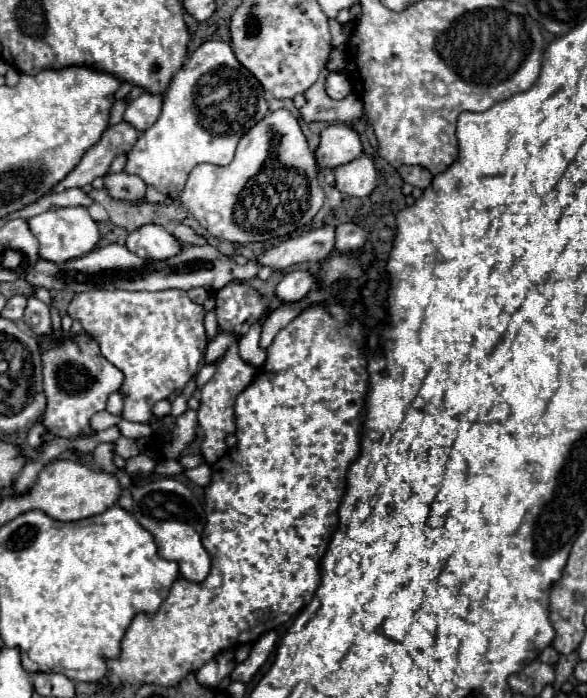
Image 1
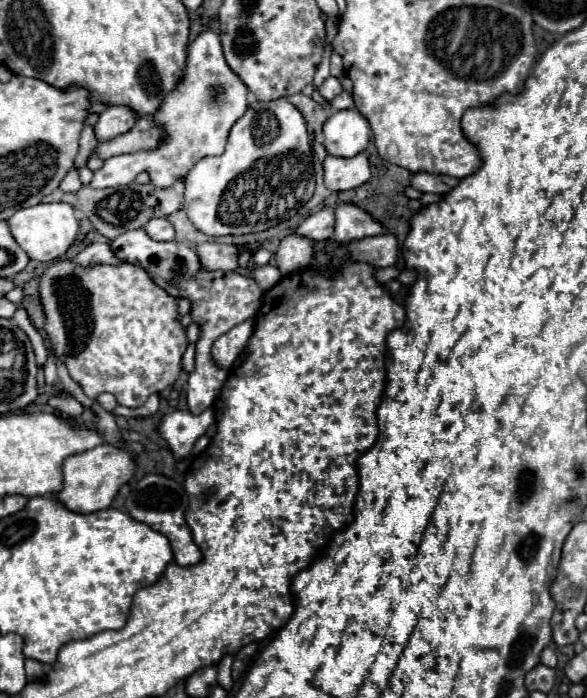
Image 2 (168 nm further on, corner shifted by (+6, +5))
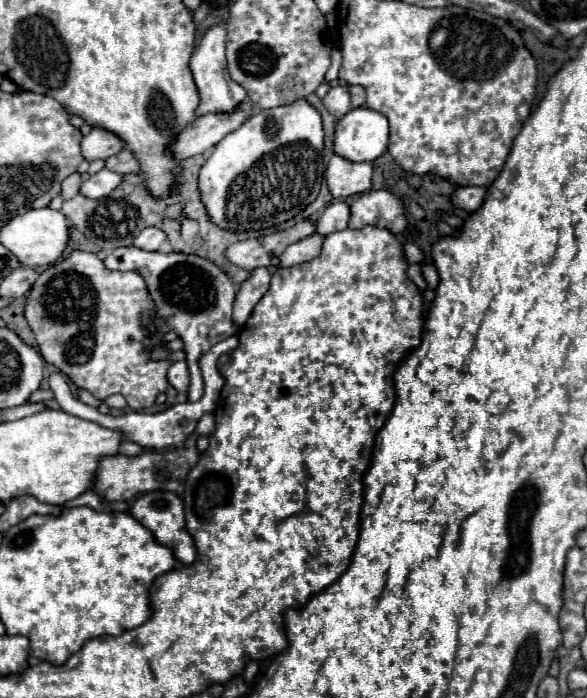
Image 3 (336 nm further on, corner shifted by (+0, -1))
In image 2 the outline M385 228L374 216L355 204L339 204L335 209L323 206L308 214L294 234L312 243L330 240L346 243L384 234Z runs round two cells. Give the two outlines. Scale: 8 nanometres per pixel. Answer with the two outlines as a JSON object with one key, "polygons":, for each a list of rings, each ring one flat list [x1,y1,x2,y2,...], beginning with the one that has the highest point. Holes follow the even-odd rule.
{"polygons":[[[339,204,334,209,335,224,332,241,346,243,384,234,385,228,374,216,355,204]],[[323,206,308,214,294,234,309,239,314,244,330,242,334,233,334,224,334,209]]]}

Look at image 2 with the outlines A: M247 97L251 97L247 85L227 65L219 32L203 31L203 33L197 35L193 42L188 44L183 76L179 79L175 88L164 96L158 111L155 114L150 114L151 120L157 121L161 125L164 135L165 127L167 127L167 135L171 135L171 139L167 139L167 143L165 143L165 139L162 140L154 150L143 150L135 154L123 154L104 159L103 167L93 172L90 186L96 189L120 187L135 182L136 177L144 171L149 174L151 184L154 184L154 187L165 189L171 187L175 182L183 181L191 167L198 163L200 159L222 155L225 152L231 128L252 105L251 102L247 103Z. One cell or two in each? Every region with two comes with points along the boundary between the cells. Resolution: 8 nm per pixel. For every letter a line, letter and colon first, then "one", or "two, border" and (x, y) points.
A: one

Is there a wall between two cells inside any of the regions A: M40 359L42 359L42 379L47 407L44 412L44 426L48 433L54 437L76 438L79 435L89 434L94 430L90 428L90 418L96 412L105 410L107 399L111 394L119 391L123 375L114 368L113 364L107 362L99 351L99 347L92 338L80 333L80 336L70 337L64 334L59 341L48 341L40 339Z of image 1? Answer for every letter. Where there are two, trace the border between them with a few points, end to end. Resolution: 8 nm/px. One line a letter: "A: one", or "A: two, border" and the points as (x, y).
A: one

